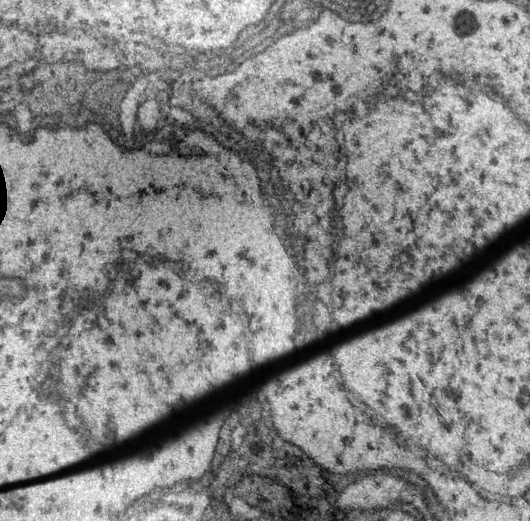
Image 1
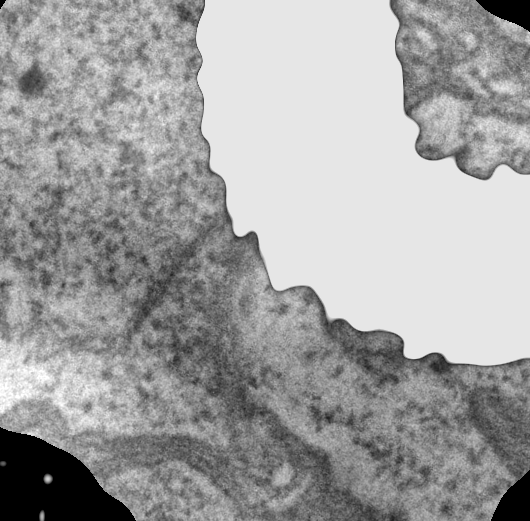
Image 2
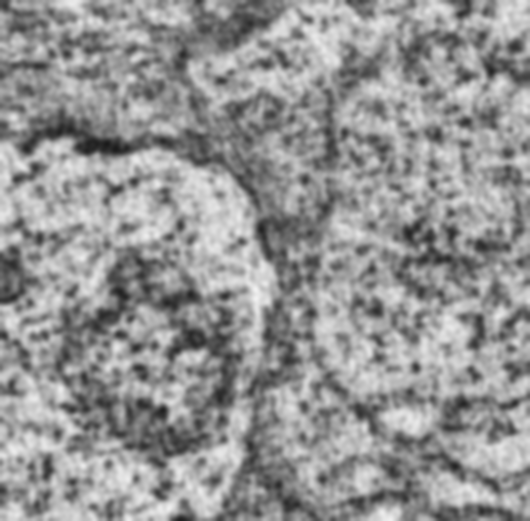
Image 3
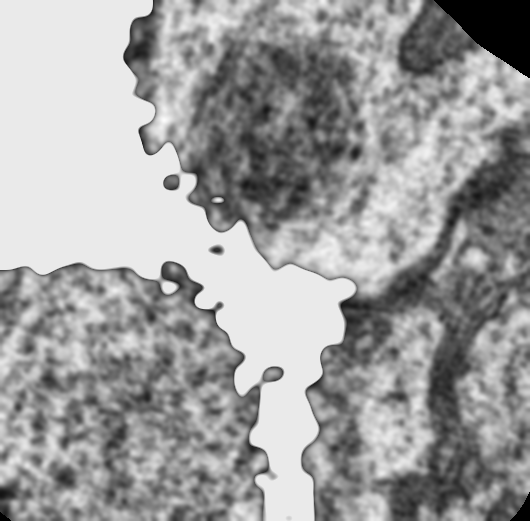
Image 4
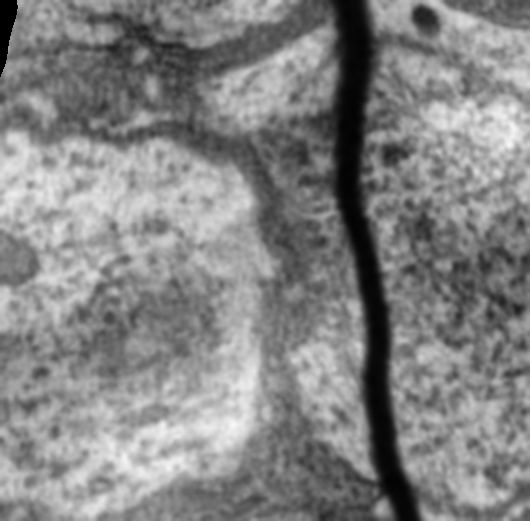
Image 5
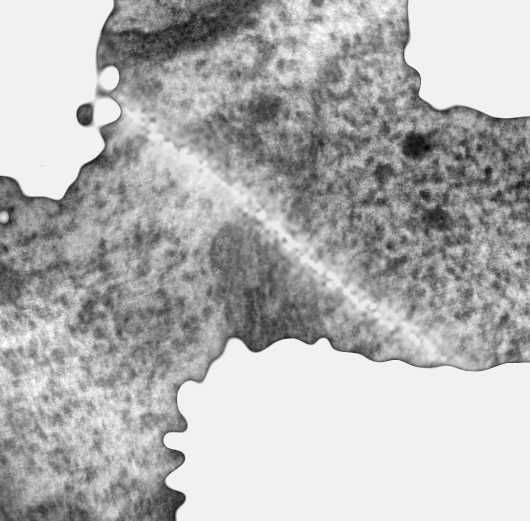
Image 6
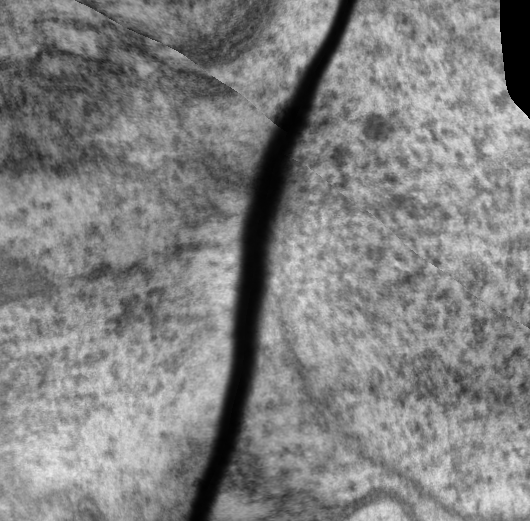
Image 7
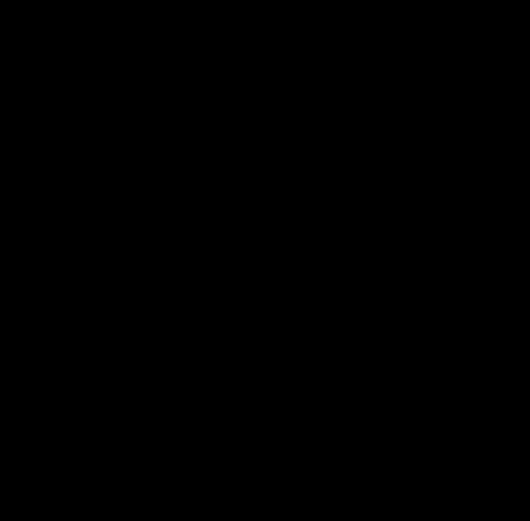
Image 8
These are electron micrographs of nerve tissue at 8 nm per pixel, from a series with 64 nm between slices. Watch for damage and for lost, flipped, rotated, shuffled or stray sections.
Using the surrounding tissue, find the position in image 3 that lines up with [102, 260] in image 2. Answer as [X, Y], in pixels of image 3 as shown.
[393, 152]

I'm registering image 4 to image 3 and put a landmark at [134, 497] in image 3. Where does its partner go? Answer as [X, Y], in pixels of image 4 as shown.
[192, 15]

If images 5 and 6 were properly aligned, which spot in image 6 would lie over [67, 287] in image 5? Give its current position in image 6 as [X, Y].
[55, 307]

